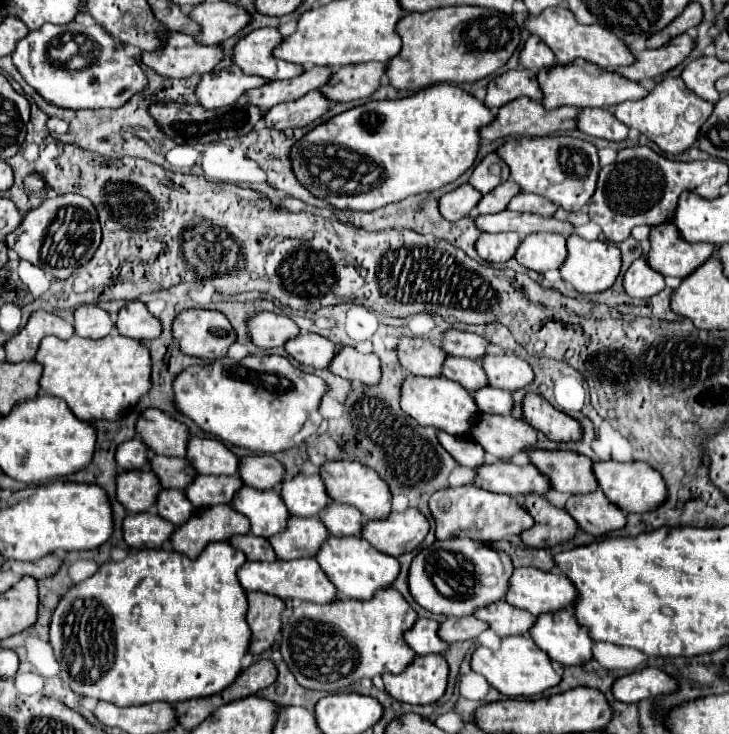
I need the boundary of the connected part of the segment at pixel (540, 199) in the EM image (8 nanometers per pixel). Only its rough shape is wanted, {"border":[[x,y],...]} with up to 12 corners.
{"border":[[518,194],[510,210],[554,216],[556,204],[536,194]]}

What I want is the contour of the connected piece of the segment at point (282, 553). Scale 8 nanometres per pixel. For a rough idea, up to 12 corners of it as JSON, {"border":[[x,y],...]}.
{"border":[[290,516],[268,542],[280,560],[316,556],[328,530],[318,518]]}

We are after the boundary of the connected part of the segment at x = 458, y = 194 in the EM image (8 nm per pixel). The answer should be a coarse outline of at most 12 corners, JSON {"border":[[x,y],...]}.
{"border":[[464,184],[440,198],[446,220],[458,222],[482,194]]}

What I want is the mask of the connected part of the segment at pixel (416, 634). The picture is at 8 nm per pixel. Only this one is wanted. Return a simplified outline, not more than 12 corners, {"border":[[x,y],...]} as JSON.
{"border":[[418,618],[404,632],[416,654],[440,654],[448,644],[438,638],[438,622]]}

